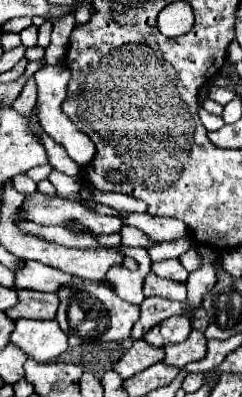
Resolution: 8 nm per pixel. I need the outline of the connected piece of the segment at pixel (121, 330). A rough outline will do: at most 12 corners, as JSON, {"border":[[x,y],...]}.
{"border":[[104,282],[60,286],[70,346],[124,340],[140,308]]}

